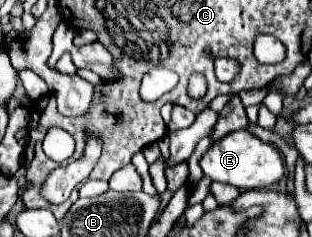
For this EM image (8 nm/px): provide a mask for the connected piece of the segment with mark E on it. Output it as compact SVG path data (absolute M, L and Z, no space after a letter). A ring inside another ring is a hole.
M232 131L226 137L214 141L208 151L200 159L200 167L206 177L212 181L236 185L242 191L250 189L264 189L276 183L284 175L284 163L278 149L270 143L260 141L258 137L250 135L248 131Z

